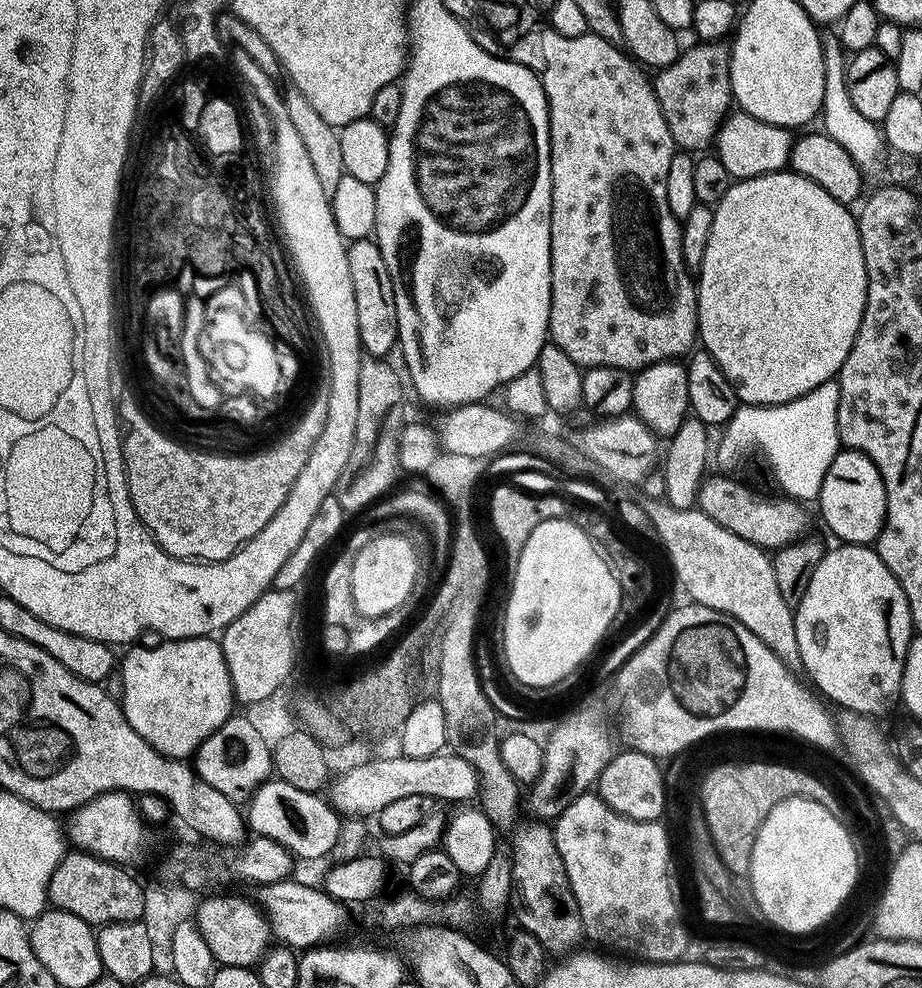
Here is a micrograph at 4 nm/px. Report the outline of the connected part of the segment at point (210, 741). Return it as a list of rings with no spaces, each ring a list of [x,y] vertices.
[[[233,714],[228,717],[210,738],[206,738],[195,750],[194,767],[196,773],[202,778],[202,782],[207,782],[214,786],[226,798],[237,802],[247,802],[252,799],[256,789],[273,775],[272,762],[273,749],[261,737],[253,727],[247,722],[244,714]]]

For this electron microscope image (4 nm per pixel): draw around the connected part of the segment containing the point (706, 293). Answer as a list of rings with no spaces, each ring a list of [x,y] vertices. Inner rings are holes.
[[[785,170],[733,182],[730,190],[726,190],[722,202],[715,205],[712,217],[714,226],[710,226],[710,242],[706,242],[706,254],[700,263],[696,280],[696,327],[703,351],[709,352],[714,362],[718,362],[722,374],[726,374],[734,386],[737,401],[741,405],[785,404],[802,394],[810,394],[810,390],[822,386],[839,373],[842,362],[846,362],[846,354],[850,354],[850,346],[854,346],[854,338],[860,329],[866,306],[866,264],[862,254],[860,225],[853,209],[830,198],[830,194],[826,194],[822,186],[810,182],[810,178]]]

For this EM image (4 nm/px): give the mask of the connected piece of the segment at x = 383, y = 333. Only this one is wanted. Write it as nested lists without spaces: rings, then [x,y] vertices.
[[[375,239],[353,240],[348,244],[347,261],[350,280],[354,285],[354,310],[358,314],[358,334],[361,349],[369,356],[388,358],[397,347],[398,314],[394,306],[394,282],[390,282],[389,270],[383,261],[381,248]]]

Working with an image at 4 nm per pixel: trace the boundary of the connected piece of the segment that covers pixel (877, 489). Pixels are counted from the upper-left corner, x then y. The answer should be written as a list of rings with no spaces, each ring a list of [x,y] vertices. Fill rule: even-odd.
[[[851,450],[837,452],[834,462],[830,462],[830,470],[826,470],[826,478],[822,478],[822,486],[818,497],[820,516],[824,524],[837,536],[837,541],[845,544],[871,545],[884,529],[886,518],[886,486],[882,482],[882,474],[866,454]]]

